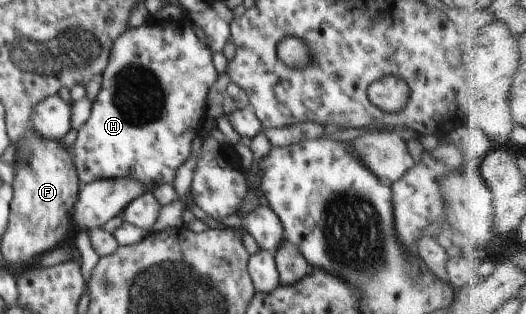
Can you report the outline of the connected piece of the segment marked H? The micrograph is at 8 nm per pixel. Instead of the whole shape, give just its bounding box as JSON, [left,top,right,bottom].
[71,22,219,191]

